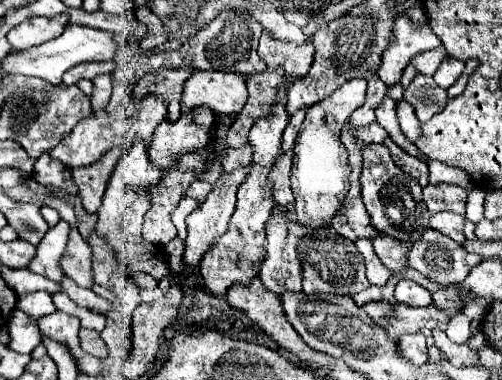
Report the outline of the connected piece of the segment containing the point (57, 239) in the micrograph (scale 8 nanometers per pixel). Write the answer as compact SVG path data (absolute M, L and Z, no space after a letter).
M60 221L52 229L48 229L37 246L35 258L26 268L31 272L60 282L66 276L60 267L60 259L64 255L68 231L70 231L70 225L66 225L64 221Z

